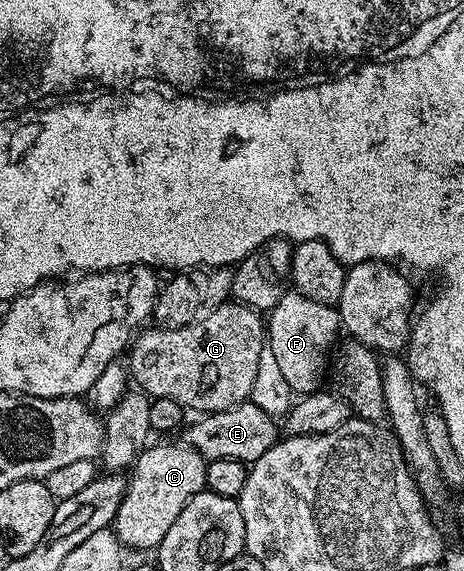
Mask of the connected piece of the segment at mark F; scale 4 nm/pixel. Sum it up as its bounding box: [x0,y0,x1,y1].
[267,290,340,395]

